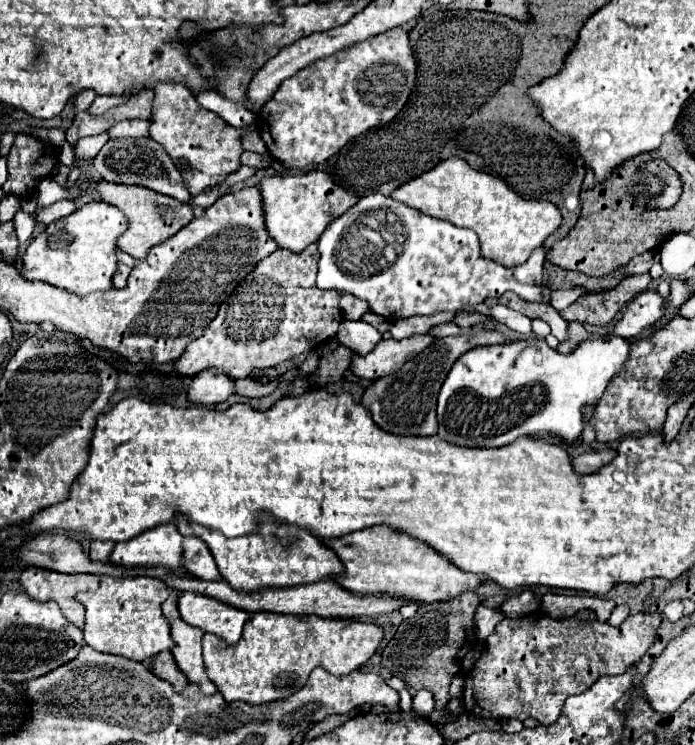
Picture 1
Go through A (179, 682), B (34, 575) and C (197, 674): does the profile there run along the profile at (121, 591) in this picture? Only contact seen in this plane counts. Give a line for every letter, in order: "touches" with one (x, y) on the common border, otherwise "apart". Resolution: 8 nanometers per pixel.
A: touches (155, 654)
B: touches (81, 604)
C: touches (161, 608)

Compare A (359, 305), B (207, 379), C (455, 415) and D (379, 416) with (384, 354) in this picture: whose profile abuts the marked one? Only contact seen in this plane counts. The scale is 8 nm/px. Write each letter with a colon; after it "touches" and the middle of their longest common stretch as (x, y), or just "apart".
A: apart
B: apart
C: apart
D: touches (404, 363)

